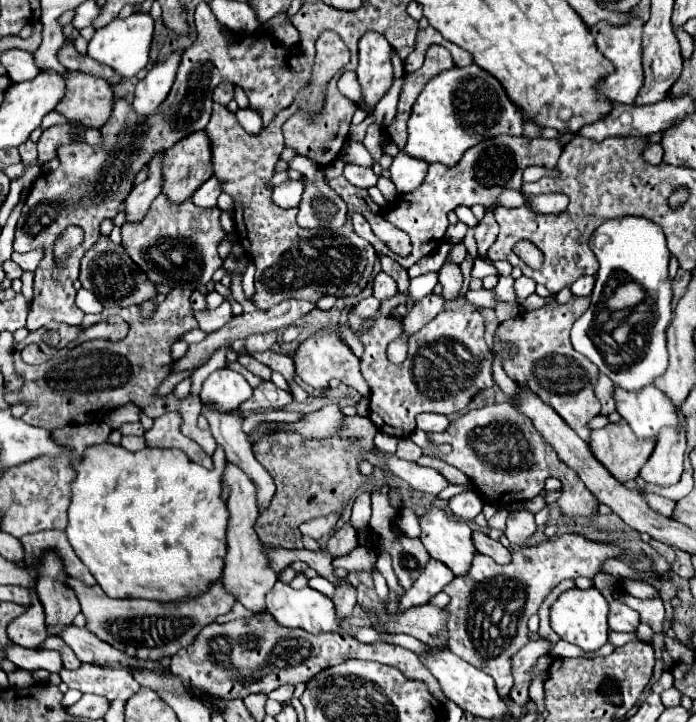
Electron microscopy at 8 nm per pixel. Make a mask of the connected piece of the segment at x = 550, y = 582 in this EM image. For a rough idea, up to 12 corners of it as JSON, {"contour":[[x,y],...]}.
{"contour":[[562,534],[476,554],[444,592],[450,650],[502,698],[528,618],[562,580],[626,548]]}

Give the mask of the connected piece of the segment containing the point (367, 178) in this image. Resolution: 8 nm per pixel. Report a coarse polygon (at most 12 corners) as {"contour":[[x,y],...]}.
{"contour":[[346,164],[344,178],[364,188],[376,186],[378,176],[356,164]]}

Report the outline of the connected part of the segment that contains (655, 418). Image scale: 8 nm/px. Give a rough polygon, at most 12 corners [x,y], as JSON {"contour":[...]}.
{"contour":[[614,386],[616,412],[638,438],[676,424],[656,386],[626,392]]}

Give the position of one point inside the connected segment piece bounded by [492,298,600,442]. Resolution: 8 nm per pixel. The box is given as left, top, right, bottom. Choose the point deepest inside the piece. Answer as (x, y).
(543, 361)

